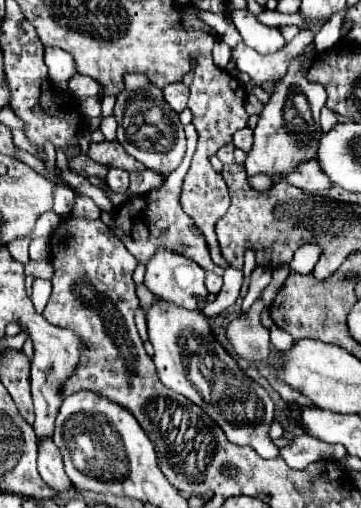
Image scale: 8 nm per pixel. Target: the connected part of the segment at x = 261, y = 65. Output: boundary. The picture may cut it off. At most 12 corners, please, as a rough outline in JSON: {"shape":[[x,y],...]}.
{"shape":[[300,31],[274,55],[258,55],[238,43],[232,47],[236,67],[252,77],[252,85],[274,81],[292,57],[314,41]]}

